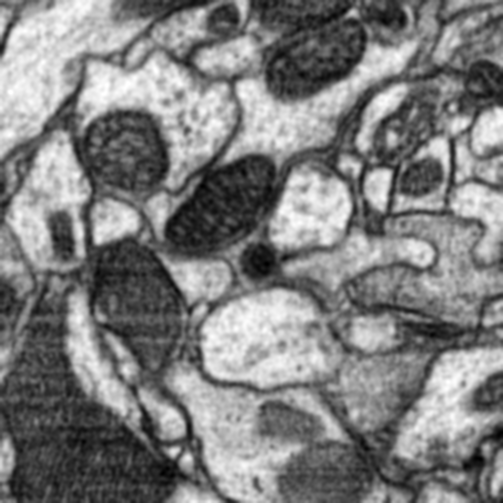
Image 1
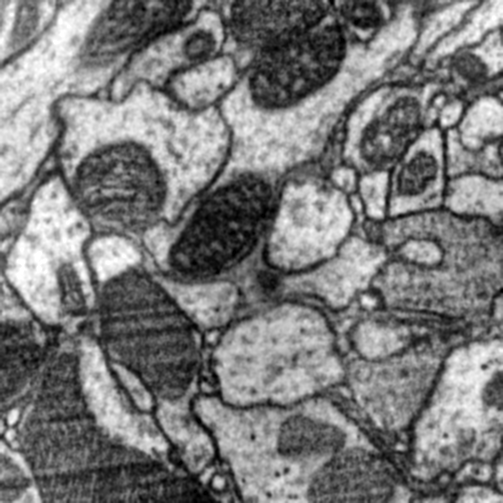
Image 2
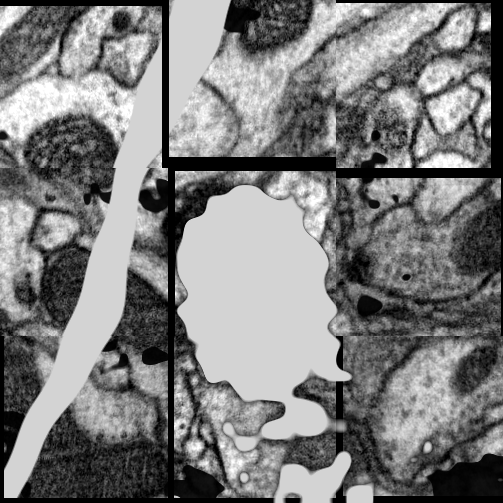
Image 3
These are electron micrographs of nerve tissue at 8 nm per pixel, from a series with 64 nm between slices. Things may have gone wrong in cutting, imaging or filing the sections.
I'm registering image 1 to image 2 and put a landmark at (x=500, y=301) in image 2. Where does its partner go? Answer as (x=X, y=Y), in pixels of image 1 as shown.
(x=490, y=311)

